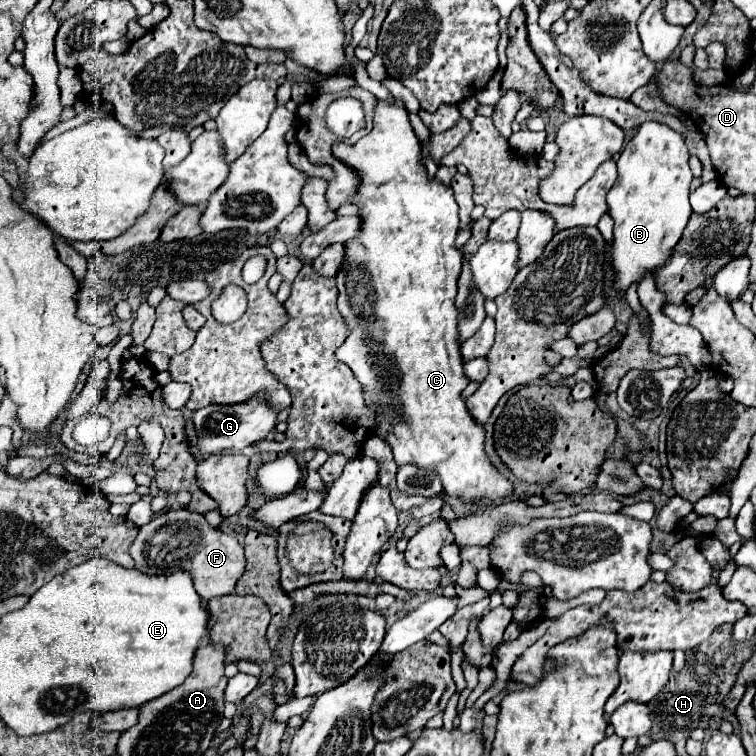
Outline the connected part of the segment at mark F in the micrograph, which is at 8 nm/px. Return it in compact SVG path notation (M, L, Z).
M174 508L168 514L158 516L150 524L142 526L128 554L134 558L134 568L148 576L186 570L192 576L194 588L202 596L202 602L208 602L214 596L232 594L246 566L244 548L236 536L208 526L202 514L190 512L186 508Z

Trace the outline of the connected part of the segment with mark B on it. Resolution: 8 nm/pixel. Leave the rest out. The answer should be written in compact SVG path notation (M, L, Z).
M658 122L642 124L624 148L618 160L618 178L606 196L608 214L614 220L610 264L616 292L624 294L632 284L640 284L646 274L668 262L692 214L688 204L690 182L692 172L682 136Z

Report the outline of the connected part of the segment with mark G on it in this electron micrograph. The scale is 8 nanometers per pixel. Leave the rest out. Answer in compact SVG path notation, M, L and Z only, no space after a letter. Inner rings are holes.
M262 398L250 400L250 404L204 406L192 414L194 428L200 436L196 446L202 456L210 456L210 454L218 454L218 452L240 452L246 446L264 440L268 436L268 432L274 430L276 416L278 416L278 412L270 412L270 408L266 408L266 402Z

